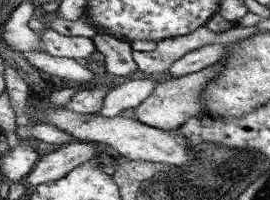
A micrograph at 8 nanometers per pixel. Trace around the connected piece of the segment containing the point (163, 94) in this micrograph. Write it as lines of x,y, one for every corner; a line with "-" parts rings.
220,60
204,69
200,69
200,71
196,71
196,73
189,73
176,79
170,78
168,81
156,85
154,91
140,105
133,108
133,118
153,128
177,129
182,123
186,123
190,117
205,111
206,103
202,101
204,88
212,78
220,76
220,70
224,68
224,64
226,64
226,61

